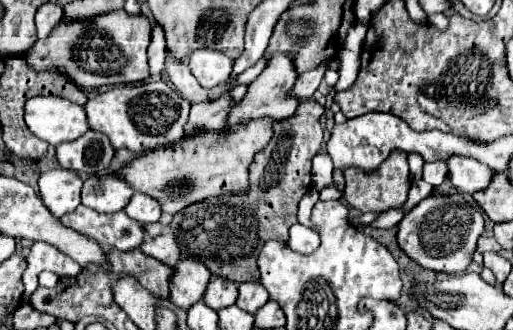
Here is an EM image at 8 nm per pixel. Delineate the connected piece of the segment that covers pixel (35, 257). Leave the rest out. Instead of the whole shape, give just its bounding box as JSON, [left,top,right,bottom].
[22,241,82,296]

